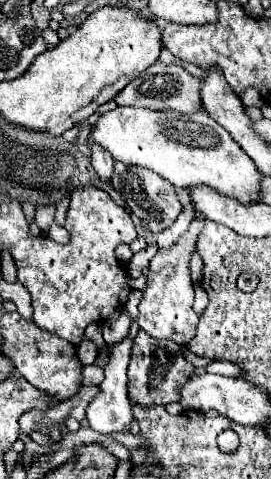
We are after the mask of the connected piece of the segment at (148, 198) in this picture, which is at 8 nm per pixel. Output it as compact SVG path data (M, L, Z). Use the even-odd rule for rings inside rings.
M114 163L114 173L112 173L112 185L114 189L122 195L122 199L128 203L132 213L140 219L144 219L154 233L160 233L176 221L178 213L182 211L182 205L176 197L176 191L172 189L172 183L164 181L158 173L140 167L140 165L126 165L126 163Z

